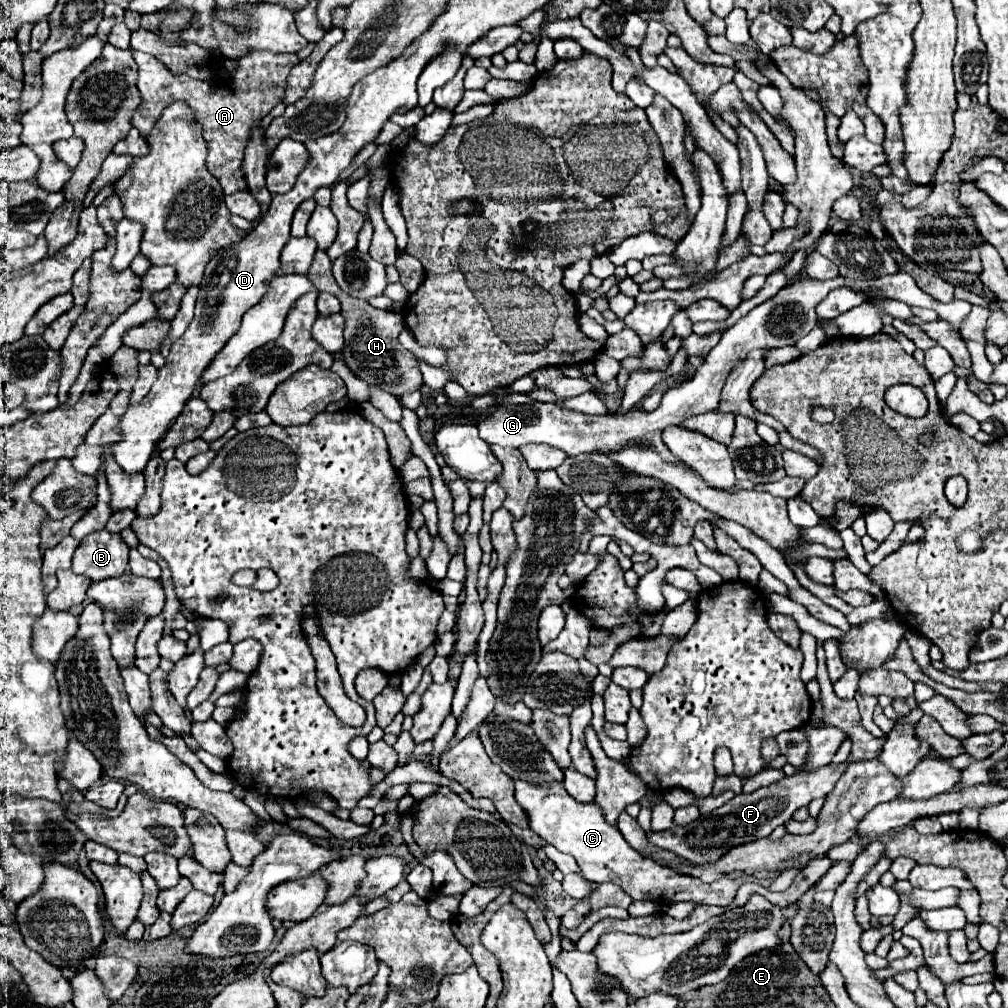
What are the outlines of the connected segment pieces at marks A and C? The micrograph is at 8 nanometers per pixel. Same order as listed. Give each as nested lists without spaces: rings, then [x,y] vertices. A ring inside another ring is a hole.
[[[136,52],[134,60],[138,64],[138,90],[142,94],[142,106],[132,118],[132,126],[138,128],[144,136],[150,134],[162,110],[176,100],[186,100],[188,106],[196,112],[198,122],[204,130],[204,140],[208,142],[208,160],[206,166],[212,176],[222,184],[224,194],[236,194],[246,190],[246,178],[242,174],[242,158],[250,130],[266,116],[278,102],[284,100],[286,78],[292,66],[300,60],[296,54],[272,54],[272,52],[252,52],[250,56],[238,60],[238,68],[232,72],[226,86],[212,88],[208,82],[194,80],[188,74],[172,74],[160,60],[150,54]]]
[[[524,780],[516,782],[516,800],[518,804],[528,812],[530,816],[530,828],[544,838],[548,844],[558,848],[564,854],[570,854],[576,858],[578,866],[582,868],[582,874],[590,882],[614,882],[618,884],[632,900],[654,900],[660,904],[674,904],[674,902],[692,902],[698,905],[712,905],[727,907],[740,886],[745,882],[755,882],[772,892],[784,892],[792,884],[798,870],[790,868],[782,872],[778,878],[757,879],[754,876],[742,876],[739,878],[722,877],[720,880],[706,884],[698,878],[678,874],[676,870],[662,866],[654,862],[648,856],[642,856],[640,852],[634,852],[632,846],[622,838],[620,830],[616,826],[610,826],[606,818],[602,818],[602,808],[598,804],[580,804],[576,802],[560,782],[554,782],[552,788],[534,786]]]

